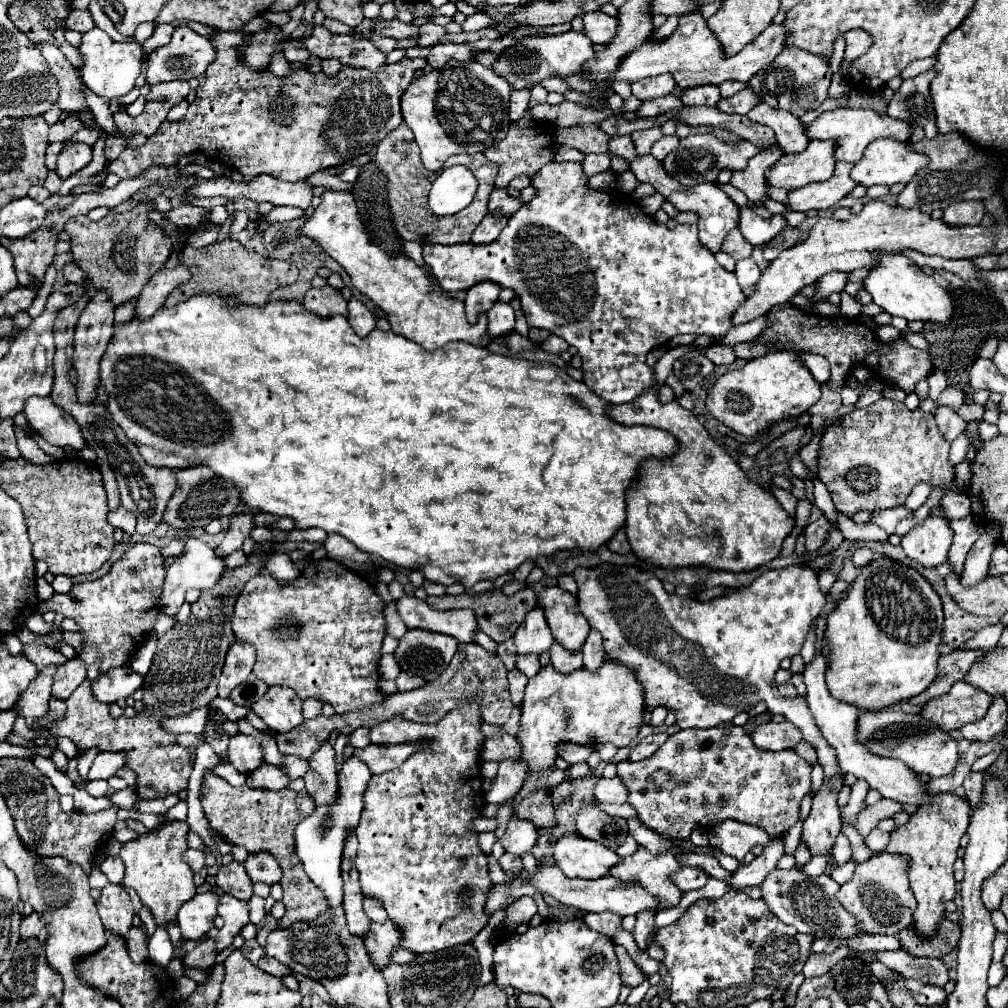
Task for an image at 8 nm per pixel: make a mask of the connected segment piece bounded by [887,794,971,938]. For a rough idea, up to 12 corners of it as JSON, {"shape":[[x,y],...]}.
{"shape":[[931,794],[891,832],[909,856],[913,930],[935,936],[955,896],[965,798]]}

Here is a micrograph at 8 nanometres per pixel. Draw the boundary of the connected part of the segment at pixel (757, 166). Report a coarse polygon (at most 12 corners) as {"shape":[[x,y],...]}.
{"shape":[[783,148],[759,152],[747,170],[733,172],[731,184],[751,200],[765,194],[765,172],[781,156]]}

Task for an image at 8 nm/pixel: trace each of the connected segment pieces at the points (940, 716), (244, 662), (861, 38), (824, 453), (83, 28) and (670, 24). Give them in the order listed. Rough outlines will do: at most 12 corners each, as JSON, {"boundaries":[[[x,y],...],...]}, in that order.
{"boundaries":[[[959,682],[921,714],[951,732],[987,714],[993,696]],[[235,642],[219,678],[219,698],[247,680],[255,650]],[[863,30],[845,34],[847,48],[843,64],[859,58],[871,40]],[[881,398],[819,440],[835,508],[903,506],[949,484],[933,414]],[[73,10],[67,28],[81,34],[95,28],[89,10]],[[679,16],[667,18],[665,24],[651,32],[653,42],[667,40],[675,32]]]}

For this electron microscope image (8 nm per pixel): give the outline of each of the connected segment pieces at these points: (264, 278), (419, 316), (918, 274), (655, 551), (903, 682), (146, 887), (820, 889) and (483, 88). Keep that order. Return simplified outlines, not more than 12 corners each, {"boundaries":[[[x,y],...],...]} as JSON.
{"boundaries":[[[231,237],[183,246],[191,280],[165,306],[197,294],[263,306],[297,280],[295,264]],[[353,192],[303,224],[385,310],[427,350],[479,346],[487,330],[411,258],[369,242]],[[903,254],[865,278],[891,316],[947,324],[955,298]],[[677,400],[611,406],[671,432],[627,490],[635,556],[751,572],[795,518]],[[871,562],[827,620],[831,696],[879,712],[939,672],[941,598]],[[187,822],[121,848],[123,886],[157,926],[195,896]],[[803,870],[761,884],[771,912],[797,932],[865,934],[835,898],[839,884]],[[475,64],[415,78],[401,112],[437,172],[507,134],[511,86]]]}

